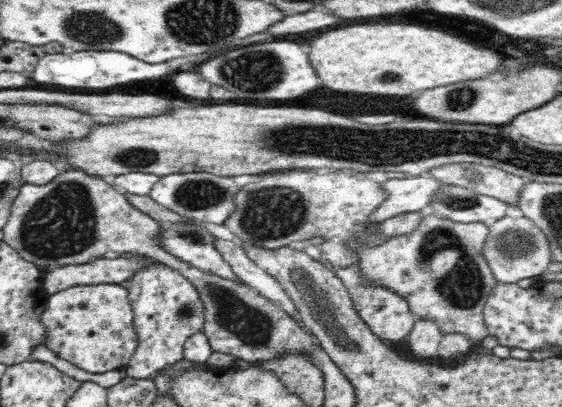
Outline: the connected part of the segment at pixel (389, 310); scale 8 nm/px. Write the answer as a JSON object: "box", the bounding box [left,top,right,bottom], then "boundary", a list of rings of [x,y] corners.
{"box":[333,265,418,344],"boundary":[[[359,265],[347,267],[346,269],[343,267],[335,267],[333,269],[335,274],[343,281],[345,287],[347,287],[355,310],[360,314],[365,326],[371,329],[371,333],[379,337],[381,341],[387,340],[387,343],[389,342],[391,344],[398,344],[407,340],[408,334],[413,330],[418,320],[411,313],[408,303],[403,298],[400,298],[397,294],[385,288],[374,288],[373,286],[366,288],[366,284],[363,283],[363,279],[359,275],[361,274]]]}

